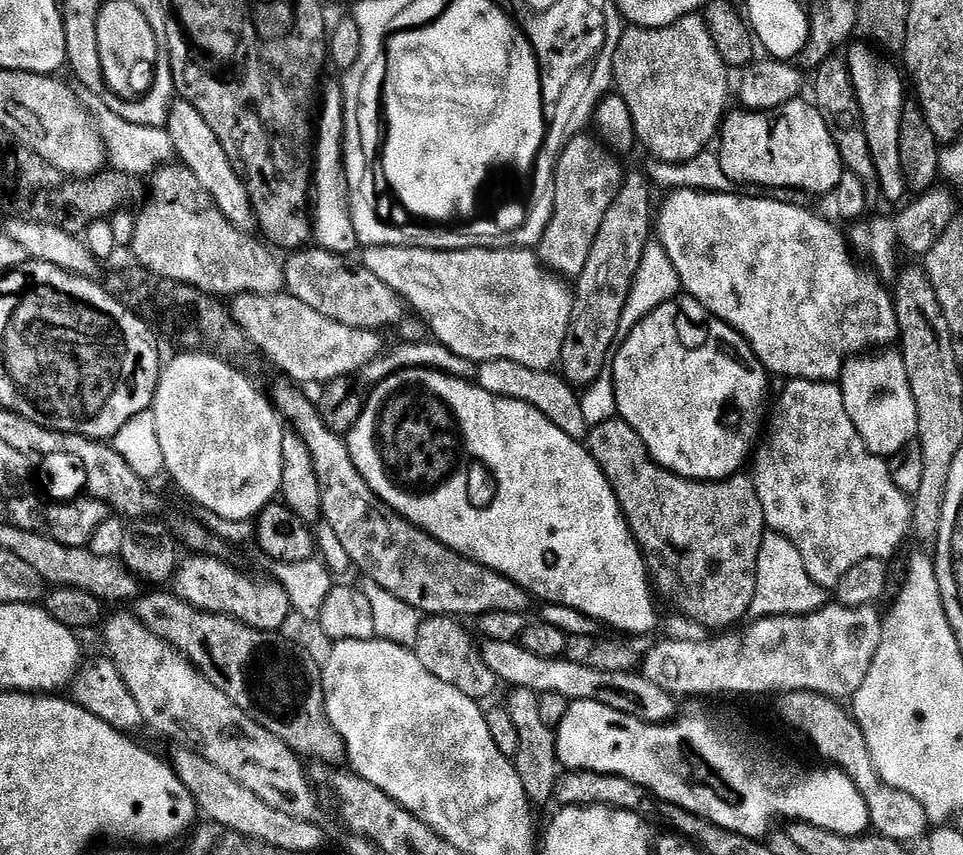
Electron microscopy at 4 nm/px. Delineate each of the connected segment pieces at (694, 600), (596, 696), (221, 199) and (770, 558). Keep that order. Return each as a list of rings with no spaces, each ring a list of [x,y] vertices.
[[[619,418],[604,420],[600,423],[593,423],[591,427],[589,427],[587,430],[589,430],[588,440],[586,439],[586,447],[588,449],[588,452],[596,460],[596,465],[599,466],[599,468],[601,468],[604,471],[604,477],[607,478],[608,485],[612,487],[613,495],[616,496],[616,500],[618,501],[618,503],[620,503],[620,511],[624,513],[624,523],[628,525],[628,530],[629,532],[631,532],[633,540],[636,541],[637,548],[640,549],[646,561],[646,568],[651,576],[650,584],[651,587],[654,589],[655,595],[659,597],[659,599],[661,596],[662,599],[669,600],[669,602],[672,603],[671,607],[675,609],[675,611],[680,612],[684,616],[688,616],[696,623],[703,625],[705,629],[711,630],[711,628],[716,628],[716,627],[717,627],[716,629],[719,629],[721,626],[724,626],[724,625],[719,626],[719,624],[724,624],[727,622],[728,619],[731,618],[732,611],[735,610],[736,603],[738,603],[740,600],[740,595],[742,595],[741,596],[741,600],[742,600],[742,597],[745,595],[746,592],[746,576],[744,580],[744,527],[746,527],[748,524],[748,500],[750,504],[750,492],[749,489],[746,487],[745,481],[743,484],[742,481],[736,480],[740,478],[725,478],[723,480],[687,480],[686,477],[684,476],[676,476],[674,475],[673,472],[667,472],[666,469],[660,467],[660,465],[657,464],[656,461],[653,460],[652,457],[649,456],[647,452],[645,452],[644,444],[640,441],[638,437],[636,437],[632,427],[630,427],[629,424],[626,423],[624,420]]]
[[[485,639],[479,645],[478,651],[482,662],[495,674],[497,681],[513,684],[512,688],[532,691],[537,694],[549,692],[552,696],[565,696],[565,701],[589,700],[602,702],[602,706],[610,706],[627,716],[637,716],[648,724],[659,724],[673,719],[673,693],[662,690],[654,682],[650,682],[635,671],[607,672],[591,669],[589,666],[575,665],[565,659],[542,658],[524,650],[510,641],[494,641]]]
[[[187,98],[173,99],[168,114],[166,133],[172,143],[175,159],[188,168],[190,174],[194,174],[194,178],[198,178],[198,182],[206,190],[206,194],[216,203],[216,209],[234,227],[241,230],[251,229],[254,224],[254,217],[243,189],[243,183],[233,171],[226,154],[222,150],[220,141],[214,132],[206,126],[202,116],[190,106]]]
[[[771,530],[765,531],[760,540],[760,549],[756,552],[756,577],[750,580],[748,608],[753,617],[761,616],[800,616],[803,612],[812,612],[821,607],[816,601],[816,592],[821,585],[812,580],[792,543]]]

